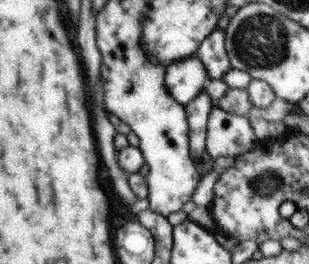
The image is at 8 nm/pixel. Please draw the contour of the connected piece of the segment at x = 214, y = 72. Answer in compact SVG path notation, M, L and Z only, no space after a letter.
M219 27L208 34L207 40L202 42L194 55L205 67L208 80L221 80L223 74L231 67L224 49L224 31Z

